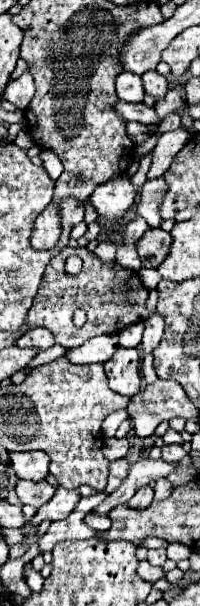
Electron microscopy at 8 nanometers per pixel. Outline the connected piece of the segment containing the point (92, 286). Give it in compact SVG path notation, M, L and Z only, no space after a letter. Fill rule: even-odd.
M65 247L61 249L59 255L55 255L49 261L41 281L41 289L33 301L33 307L29 309L23 331L31 327L47 327L59 345L73 349L83 345L91 337L105 335L105 333L119 333L127 325L147 319L153 313L145 309L147 297L149 297L149 291L141 285L141 279L135 271L123 269L117 263L105 265L85 247L77 247L77 249ZM69 255L77 255L83 259L83 271L77 277L69 277L63 269L65 259ZM75 309L83 309L87 313L87 321L81 329L73 325Z

